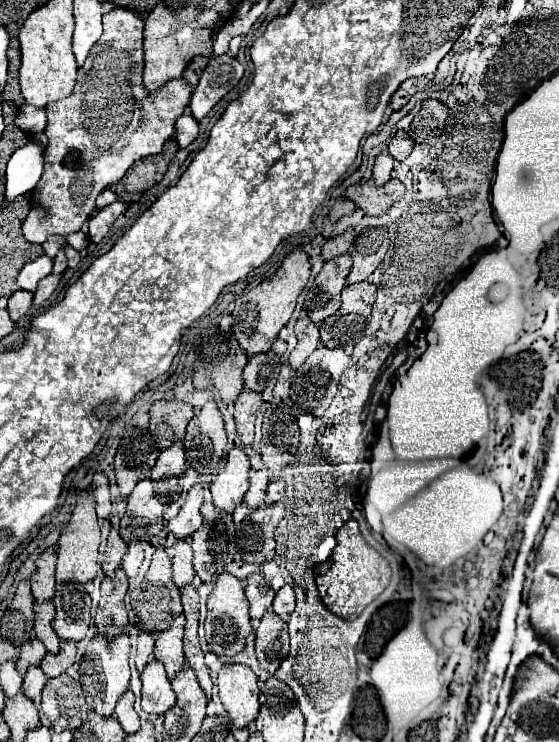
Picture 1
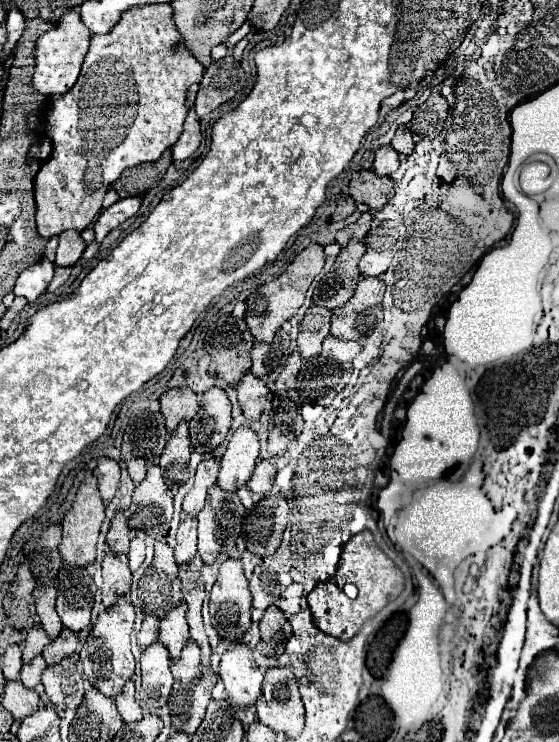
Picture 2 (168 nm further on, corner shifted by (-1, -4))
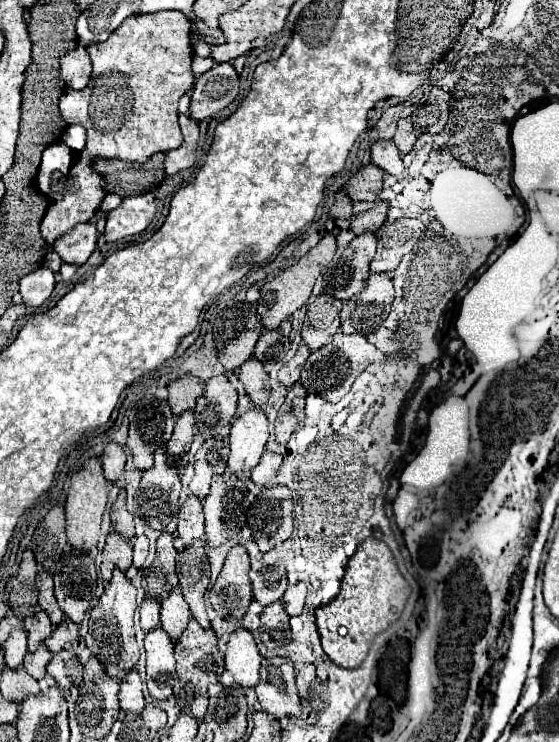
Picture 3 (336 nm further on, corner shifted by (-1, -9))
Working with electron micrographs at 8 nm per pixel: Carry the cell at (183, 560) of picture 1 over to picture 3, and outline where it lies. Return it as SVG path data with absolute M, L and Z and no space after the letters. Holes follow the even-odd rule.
M190 495L182 503L180 513L178 513L178 537L184 541L184 545L190 545L202 533L204 533L202 501L198 501L198 497Z

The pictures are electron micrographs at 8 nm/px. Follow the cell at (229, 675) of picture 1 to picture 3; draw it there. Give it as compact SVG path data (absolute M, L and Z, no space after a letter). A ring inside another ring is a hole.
M238 627L230 633L226 649L226 669L234 675L234 681L242 687L256 687L260 669L260 651L246 627Z

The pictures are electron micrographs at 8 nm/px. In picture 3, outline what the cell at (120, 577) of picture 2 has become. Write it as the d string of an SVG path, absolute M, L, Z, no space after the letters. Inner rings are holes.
M116 531L106 535L104 561L102 561L102 567L114 567L114 565L118 565L122 571L126 571L132 565L132 541L128 541Z

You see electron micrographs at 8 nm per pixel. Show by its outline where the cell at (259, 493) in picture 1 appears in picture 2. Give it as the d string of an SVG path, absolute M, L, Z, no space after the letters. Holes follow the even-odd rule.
M258 460L256 470L252 478L248 480L248 490L256 494L266 494L274 486L274 476L276 476L276 466L270 460Z

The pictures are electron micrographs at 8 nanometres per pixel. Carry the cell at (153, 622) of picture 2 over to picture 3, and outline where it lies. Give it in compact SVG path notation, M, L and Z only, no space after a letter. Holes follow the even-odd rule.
M146 597L142 601L142 607L140 607L140 623L142 623L144 633L148 633L150 629L156 629L160 625L160 603L154 601L152 597Z

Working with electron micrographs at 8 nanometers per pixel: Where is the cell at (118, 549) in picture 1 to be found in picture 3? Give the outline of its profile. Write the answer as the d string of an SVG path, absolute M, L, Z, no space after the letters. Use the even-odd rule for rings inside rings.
M124 487L120 489L110 511L112 511L110 513L112 515L112 529L122 533L124 537L132 539L134 537L134 521L132 521L132 515L128 513L128 509L126 509L126 489Z

